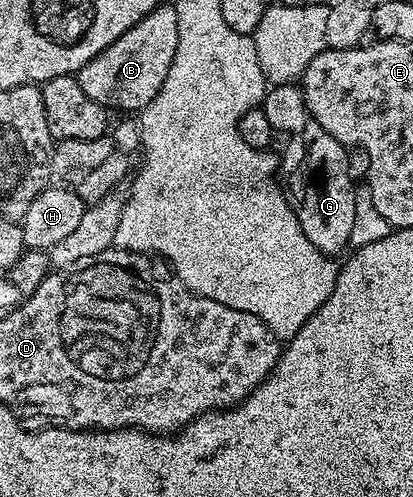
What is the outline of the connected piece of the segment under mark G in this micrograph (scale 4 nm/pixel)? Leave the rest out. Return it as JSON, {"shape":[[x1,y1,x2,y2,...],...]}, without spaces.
{"shape":[[277,85,276,93,269,90,265,92,260,106,275,132,282,134,283,131,290,135,286,152,280,155,280,183,304,237,308,237,308,241,312,241,312,245,326,255,337,256,337,251,351,246,352,225,356,225,356,201,359,196,350,180,347,148,312,118,306,101,284,103,284,91]]}

